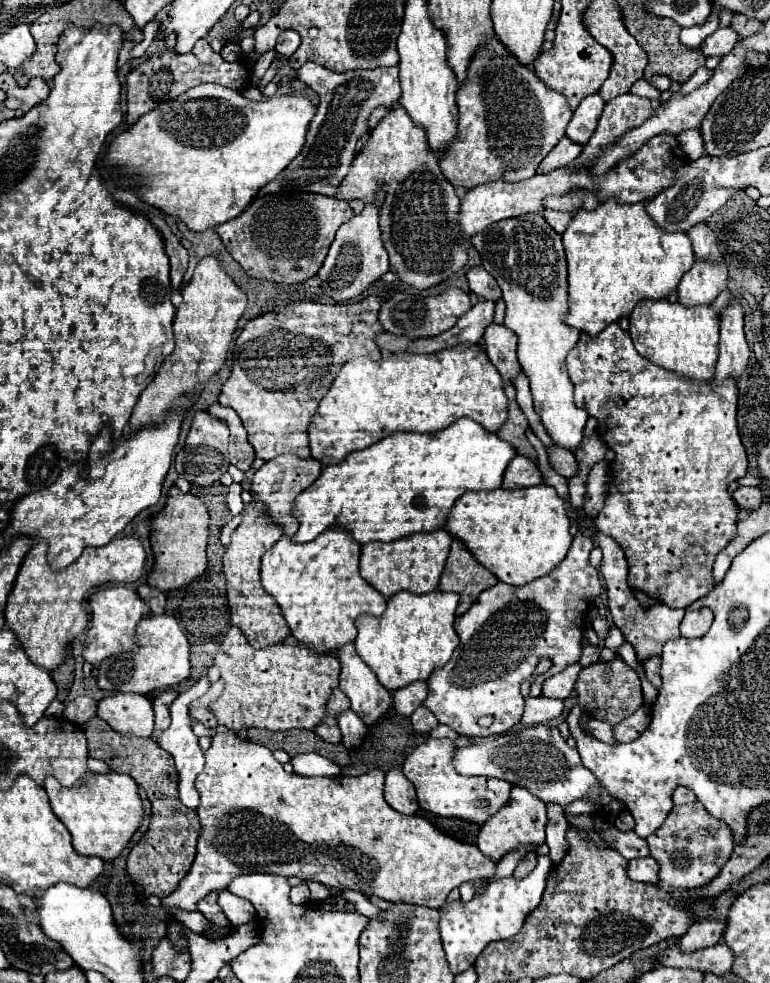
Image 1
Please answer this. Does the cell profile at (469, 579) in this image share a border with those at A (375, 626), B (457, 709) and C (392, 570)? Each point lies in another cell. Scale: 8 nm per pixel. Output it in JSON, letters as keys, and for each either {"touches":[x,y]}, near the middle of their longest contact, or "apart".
{"A":{"touches":[456,593]},"B":{"touches":[477,598]},"C":{"touches":[445,562]}}

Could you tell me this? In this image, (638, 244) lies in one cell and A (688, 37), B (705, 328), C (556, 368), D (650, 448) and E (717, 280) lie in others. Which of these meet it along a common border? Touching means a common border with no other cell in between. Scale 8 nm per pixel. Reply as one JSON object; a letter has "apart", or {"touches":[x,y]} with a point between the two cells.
{"A":"apart","B":{"touches":[646,298]},"C":{"touches":[567,287]},"D":{"touches":[599,331]},"E":{"touches":[685,273]}}

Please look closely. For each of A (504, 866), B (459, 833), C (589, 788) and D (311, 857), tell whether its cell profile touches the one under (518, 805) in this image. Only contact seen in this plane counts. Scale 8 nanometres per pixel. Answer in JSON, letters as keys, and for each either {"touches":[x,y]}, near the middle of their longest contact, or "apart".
{"A":{"touches":[514,850]},"B":{"touches":[477,834]},"C":{"touches":[531,793]},"D":{"touches":[484,854]}}

